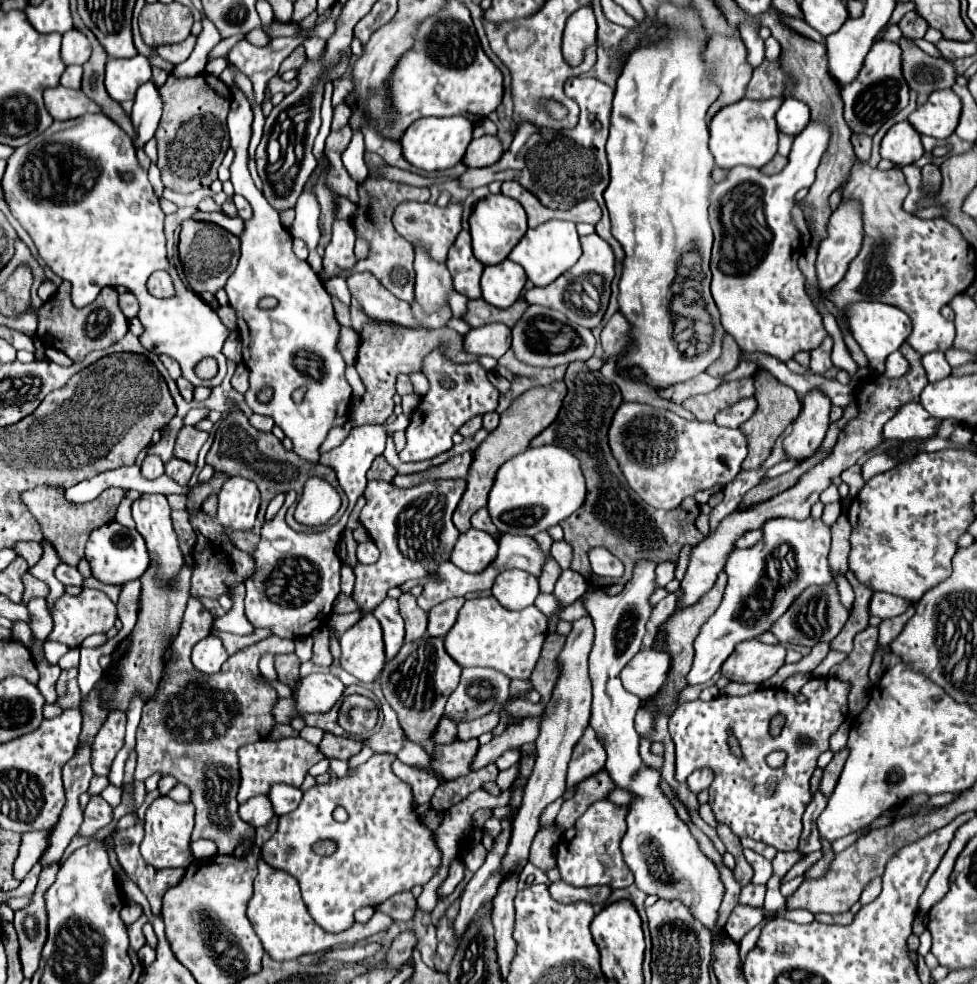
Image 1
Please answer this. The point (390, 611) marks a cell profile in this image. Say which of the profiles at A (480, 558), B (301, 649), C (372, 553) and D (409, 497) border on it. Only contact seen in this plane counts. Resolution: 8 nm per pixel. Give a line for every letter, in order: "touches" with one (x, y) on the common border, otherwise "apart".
A: apart
B: apart
C: apart
D: touches (379, 603)

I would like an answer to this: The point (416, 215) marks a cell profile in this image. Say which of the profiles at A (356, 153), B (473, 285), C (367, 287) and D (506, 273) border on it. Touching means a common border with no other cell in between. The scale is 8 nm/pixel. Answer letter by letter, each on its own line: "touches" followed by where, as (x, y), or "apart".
A: apart
B: touches (452, 244)
C: apart
D: apart

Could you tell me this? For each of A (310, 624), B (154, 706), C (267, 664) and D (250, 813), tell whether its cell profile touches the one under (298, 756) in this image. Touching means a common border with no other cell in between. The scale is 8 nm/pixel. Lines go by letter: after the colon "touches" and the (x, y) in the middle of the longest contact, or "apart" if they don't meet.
A: apart
B: touches (238, 765)
C: apart
D: touches (253, 796)

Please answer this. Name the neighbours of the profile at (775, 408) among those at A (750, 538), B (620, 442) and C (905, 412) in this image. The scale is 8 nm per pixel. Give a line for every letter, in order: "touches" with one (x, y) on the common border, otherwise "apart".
A: apart
B: touches (746, 446)
C: apart

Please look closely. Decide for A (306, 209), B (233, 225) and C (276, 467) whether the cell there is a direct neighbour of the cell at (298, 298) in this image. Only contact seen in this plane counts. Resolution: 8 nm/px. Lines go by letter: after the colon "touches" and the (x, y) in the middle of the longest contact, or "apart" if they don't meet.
A: touches (312, 267)
B: touches (243, 229)
C: touches (303, 459)

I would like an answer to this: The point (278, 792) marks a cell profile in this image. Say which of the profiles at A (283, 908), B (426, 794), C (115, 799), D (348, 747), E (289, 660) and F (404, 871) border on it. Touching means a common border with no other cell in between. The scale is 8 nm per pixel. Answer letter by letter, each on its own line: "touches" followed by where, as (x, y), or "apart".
A: apart
B: apart
C: apart
D: apart
E: apart
F: touches (295, 809)

